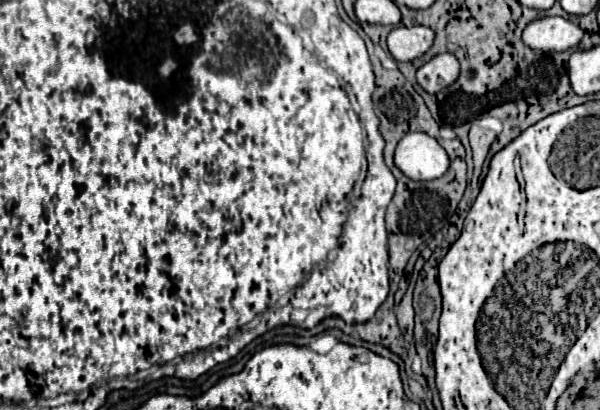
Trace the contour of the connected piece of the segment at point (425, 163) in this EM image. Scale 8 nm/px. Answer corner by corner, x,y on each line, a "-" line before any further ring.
408,132
396,146
394,162
412,180
436,180
450,164
446,150
424,132

